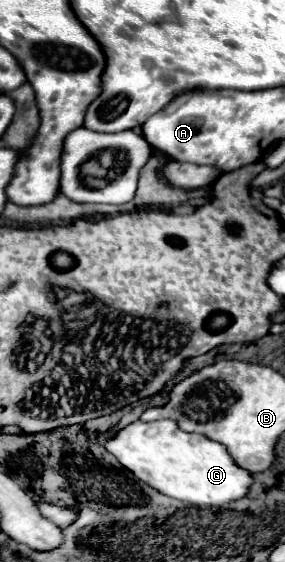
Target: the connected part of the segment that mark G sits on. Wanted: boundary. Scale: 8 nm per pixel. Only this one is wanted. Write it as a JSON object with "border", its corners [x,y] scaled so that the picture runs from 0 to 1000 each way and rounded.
{"border":[[[589,746],[526,753],[470,749],[379,781],[365,795],[491,856],[667,899],[779,902],[856,884],[884,863],[884,845],[842,835],[772,788],[737,785],[716,774],[632,767],[632,760]]]}

